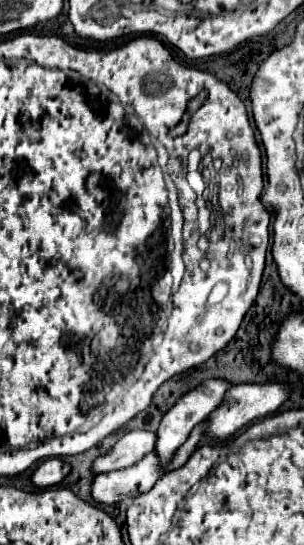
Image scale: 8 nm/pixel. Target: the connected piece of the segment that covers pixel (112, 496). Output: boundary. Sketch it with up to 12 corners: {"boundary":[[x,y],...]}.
{"boundary":[[156,453],[122,471],[100,473],[92,499],[114,505],[148,493],[164,475]]}

